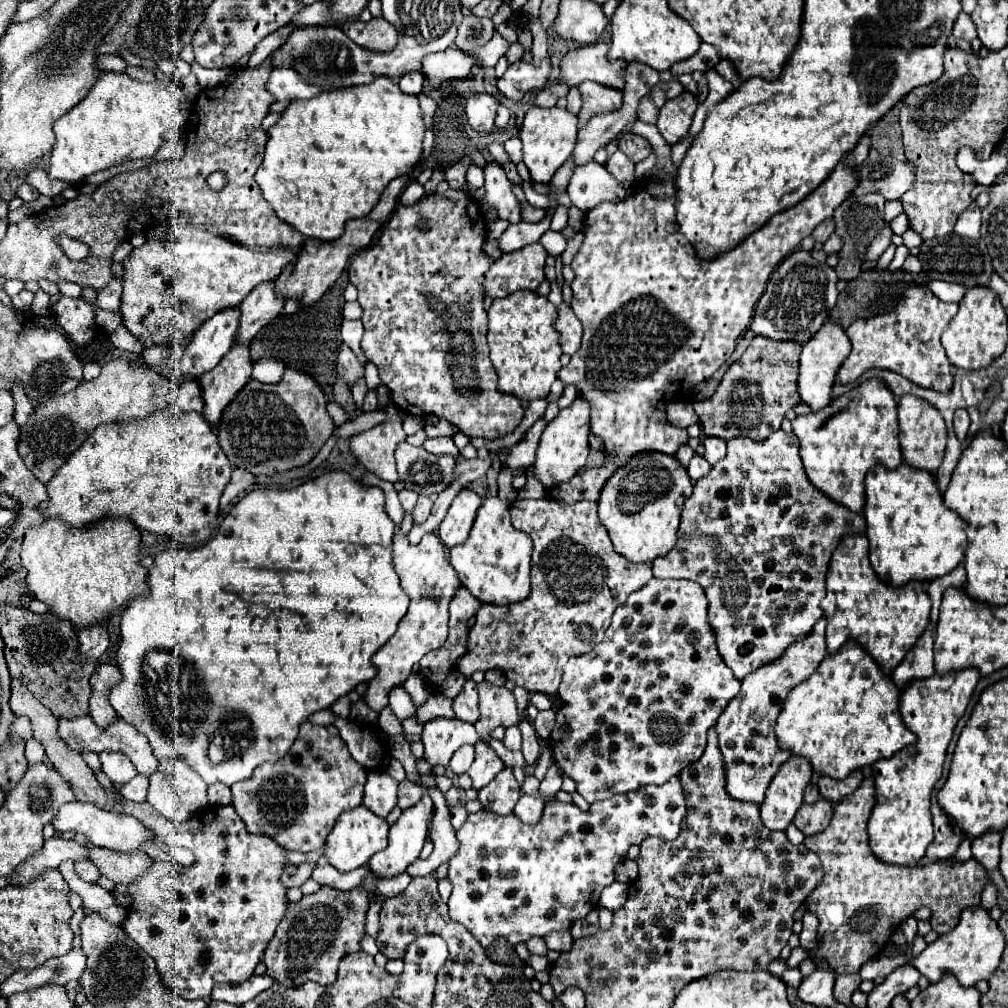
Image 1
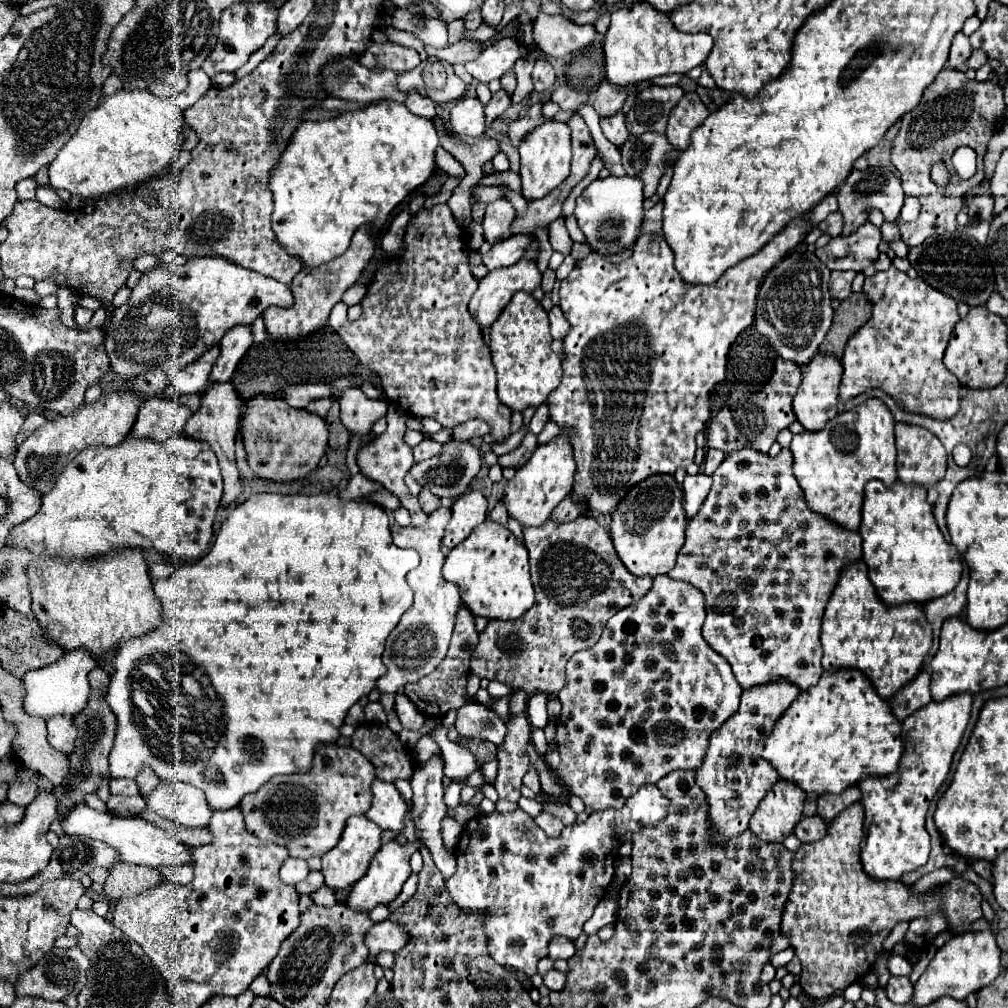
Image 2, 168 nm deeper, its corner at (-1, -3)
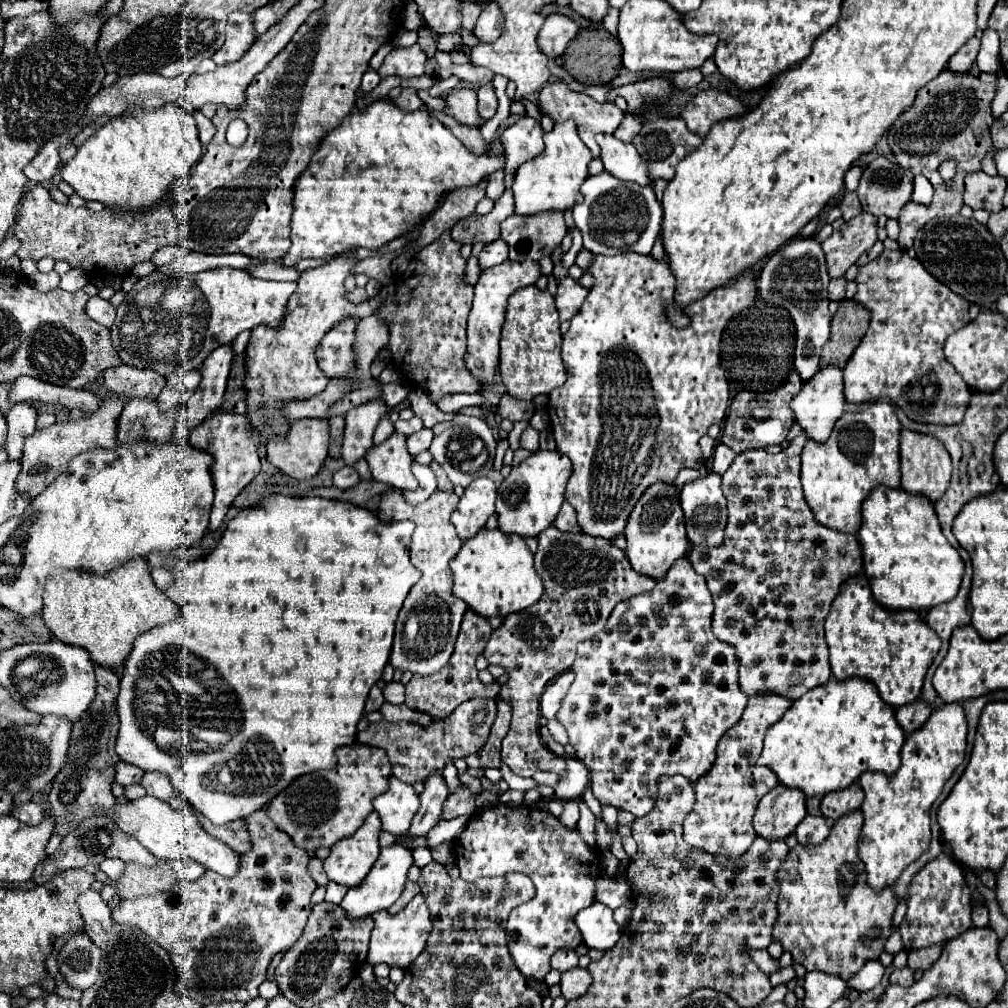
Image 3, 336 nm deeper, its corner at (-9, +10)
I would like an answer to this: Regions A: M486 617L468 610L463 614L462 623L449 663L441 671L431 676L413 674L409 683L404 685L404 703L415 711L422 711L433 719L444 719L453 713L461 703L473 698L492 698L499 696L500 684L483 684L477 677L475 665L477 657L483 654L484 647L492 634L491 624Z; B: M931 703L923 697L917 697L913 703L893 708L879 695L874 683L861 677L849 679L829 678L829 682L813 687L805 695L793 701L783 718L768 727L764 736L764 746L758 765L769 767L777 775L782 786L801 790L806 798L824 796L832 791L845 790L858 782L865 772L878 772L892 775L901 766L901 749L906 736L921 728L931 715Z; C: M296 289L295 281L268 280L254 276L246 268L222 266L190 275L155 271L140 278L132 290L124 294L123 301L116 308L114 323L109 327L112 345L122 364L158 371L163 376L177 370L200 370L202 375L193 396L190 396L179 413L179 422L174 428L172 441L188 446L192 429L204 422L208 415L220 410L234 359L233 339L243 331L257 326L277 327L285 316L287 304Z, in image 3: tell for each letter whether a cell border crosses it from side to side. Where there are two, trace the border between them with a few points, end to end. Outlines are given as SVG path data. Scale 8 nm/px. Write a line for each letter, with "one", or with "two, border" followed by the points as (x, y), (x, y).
A: one
B: two, border (896, 708), (895, 718), (906, 735)
C: two, border (231, 343), (226, 342), (219, 345), (201, 363), (200, 369)

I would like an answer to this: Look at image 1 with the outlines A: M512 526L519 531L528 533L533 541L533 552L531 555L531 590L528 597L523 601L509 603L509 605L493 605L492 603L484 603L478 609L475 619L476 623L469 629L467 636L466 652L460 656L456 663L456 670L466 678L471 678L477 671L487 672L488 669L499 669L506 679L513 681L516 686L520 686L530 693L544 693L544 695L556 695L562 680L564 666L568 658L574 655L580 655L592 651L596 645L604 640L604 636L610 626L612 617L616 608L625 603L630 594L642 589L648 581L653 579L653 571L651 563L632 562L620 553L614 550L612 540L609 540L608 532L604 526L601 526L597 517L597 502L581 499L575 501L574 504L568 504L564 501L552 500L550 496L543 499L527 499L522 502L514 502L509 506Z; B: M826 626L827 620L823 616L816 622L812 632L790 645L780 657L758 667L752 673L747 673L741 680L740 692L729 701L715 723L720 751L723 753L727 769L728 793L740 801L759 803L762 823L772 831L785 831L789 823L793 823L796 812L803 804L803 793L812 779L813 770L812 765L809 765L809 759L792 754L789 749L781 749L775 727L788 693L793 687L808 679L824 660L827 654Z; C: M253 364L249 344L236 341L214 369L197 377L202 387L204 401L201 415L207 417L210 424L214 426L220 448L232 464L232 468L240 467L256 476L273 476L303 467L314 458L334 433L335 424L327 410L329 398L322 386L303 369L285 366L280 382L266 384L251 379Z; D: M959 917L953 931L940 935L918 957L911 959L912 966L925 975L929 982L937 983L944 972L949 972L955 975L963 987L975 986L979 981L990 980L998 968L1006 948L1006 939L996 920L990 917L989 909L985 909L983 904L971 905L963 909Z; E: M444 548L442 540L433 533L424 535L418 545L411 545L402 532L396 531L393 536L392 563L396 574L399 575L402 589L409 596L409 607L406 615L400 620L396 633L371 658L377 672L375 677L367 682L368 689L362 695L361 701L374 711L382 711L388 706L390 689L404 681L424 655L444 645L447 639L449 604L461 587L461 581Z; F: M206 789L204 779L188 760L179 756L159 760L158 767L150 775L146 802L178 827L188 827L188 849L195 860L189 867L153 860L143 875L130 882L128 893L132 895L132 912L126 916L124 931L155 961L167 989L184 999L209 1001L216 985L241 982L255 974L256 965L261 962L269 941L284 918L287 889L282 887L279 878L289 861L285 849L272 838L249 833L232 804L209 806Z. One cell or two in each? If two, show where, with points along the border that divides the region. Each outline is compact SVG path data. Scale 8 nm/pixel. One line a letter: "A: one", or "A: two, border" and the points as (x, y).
A: one
B: two, border (792, 754), (779, 767), (769, 782), (764, 791), (761, 804)
C: two, border (250, 377), (221, 411), (214, 427)
D: one
E: one
F: two, border (208, 806), (205, 806), (189, 819), (176, 824)

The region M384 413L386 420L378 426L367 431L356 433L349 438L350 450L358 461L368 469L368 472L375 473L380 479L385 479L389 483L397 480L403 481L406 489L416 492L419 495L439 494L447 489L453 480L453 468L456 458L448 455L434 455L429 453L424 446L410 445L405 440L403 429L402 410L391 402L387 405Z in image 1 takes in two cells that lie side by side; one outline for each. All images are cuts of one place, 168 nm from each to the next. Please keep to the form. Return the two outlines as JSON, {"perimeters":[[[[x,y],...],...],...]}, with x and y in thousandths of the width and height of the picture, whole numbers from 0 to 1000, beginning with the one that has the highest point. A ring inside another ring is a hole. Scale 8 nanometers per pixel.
{"perimeters":[[[[391,399],[384,403],[380,406],[383,412],[380,420],[349,432],[346,439],[347,446],[365,468],[390,479],[395,476],[392,445],[402,437],[402,428],[397,417],[399,407]]],[[[399,437],[392,445],[392,456],[394,459],[395,476],[400,477],[403,485],[416,491],[436,490],[443,485],[449,476],[449,464],[452,454],[444,451],[431,451],[426,449],[421,442],[411,442]]]]}

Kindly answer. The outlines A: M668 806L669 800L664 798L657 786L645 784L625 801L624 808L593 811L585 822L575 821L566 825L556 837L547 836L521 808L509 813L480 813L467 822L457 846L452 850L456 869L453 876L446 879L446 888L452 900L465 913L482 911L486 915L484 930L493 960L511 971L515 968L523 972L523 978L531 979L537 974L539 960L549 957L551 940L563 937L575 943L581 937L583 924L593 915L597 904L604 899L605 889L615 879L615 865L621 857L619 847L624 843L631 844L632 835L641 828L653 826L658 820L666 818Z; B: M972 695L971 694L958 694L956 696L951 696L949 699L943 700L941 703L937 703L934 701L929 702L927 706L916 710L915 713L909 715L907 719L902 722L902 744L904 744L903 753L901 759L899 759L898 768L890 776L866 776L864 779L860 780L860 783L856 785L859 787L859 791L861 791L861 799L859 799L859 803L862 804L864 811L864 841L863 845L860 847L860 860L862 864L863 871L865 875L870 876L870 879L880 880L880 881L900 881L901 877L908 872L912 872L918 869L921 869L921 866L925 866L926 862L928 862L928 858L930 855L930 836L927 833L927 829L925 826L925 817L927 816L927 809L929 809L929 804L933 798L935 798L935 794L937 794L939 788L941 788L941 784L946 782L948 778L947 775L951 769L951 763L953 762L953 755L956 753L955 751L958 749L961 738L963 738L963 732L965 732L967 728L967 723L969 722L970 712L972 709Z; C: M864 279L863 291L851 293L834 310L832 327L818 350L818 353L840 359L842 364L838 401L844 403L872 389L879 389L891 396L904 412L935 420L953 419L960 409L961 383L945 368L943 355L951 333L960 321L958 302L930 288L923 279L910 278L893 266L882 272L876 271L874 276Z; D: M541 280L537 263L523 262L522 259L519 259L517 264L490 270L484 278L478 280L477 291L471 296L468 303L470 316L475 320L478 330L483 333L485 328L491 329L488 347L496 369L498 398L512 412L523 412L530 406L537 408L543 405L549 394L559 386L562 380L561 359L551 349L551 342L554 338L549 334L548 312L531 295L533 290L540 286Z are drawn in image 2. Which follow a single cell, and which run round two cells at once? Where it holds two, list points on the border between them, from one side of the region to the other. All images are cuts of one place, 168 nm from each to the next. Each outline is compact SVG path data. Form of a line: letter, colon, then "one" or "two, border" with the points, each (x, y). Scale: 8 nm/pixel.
A: one
B: one
C: two, border (863, 291), (863, 296), (871, 305), (871, 312), (867, 321), (846, 342), (841, 358)
D: two, border (530, 293), (521, 290), (517, 291), (490, 325), (490, 328)

